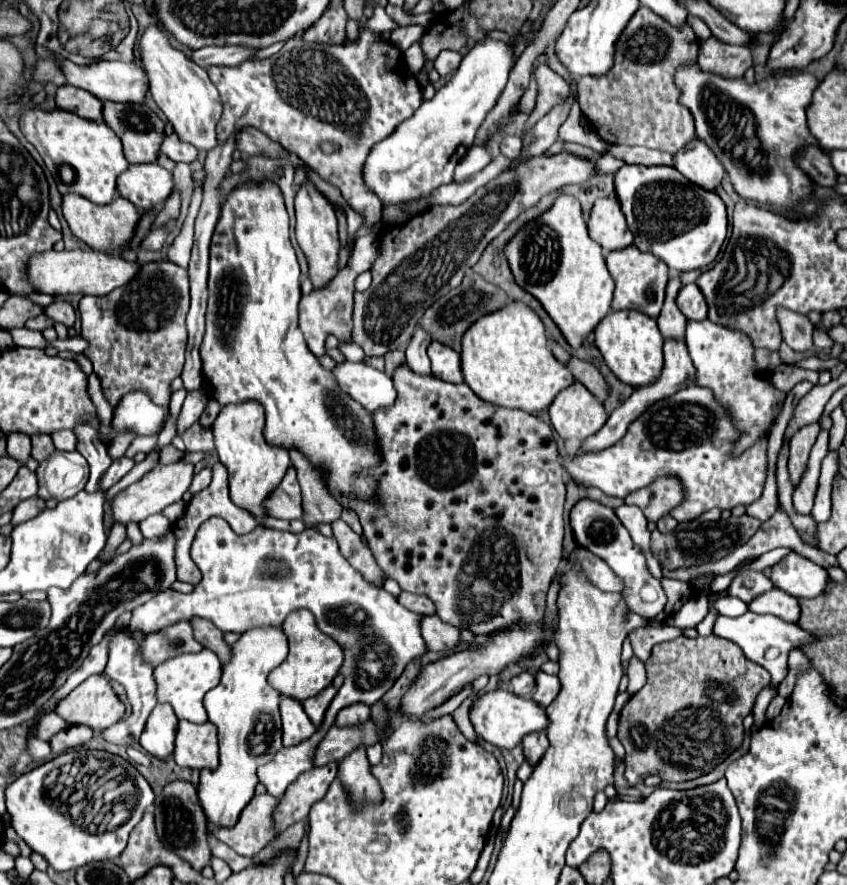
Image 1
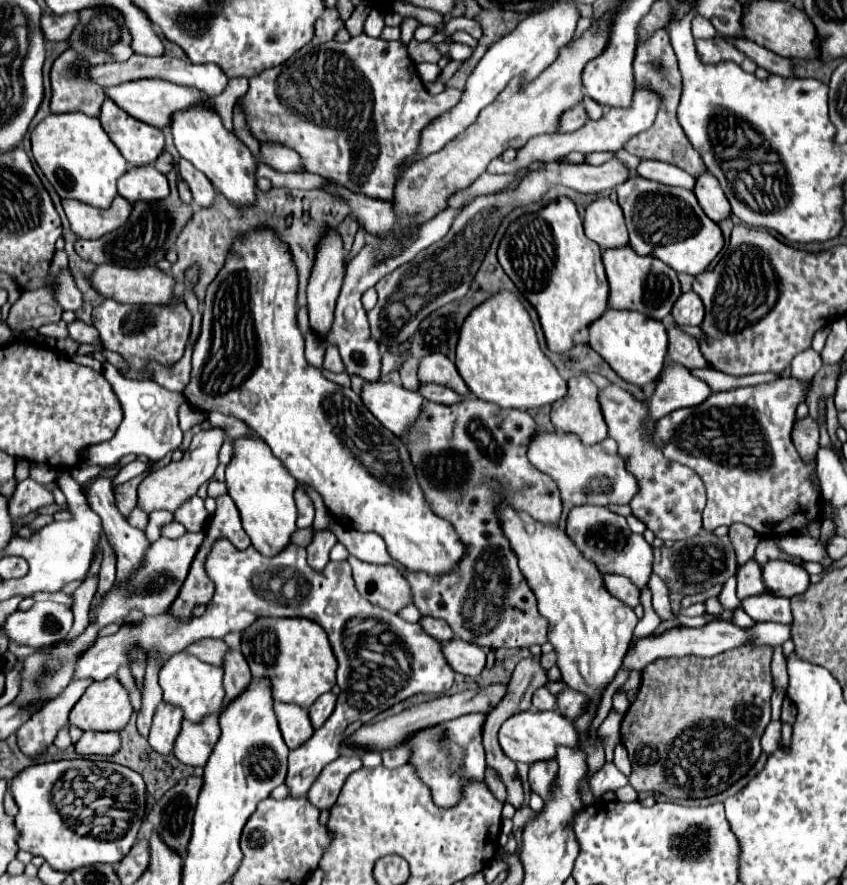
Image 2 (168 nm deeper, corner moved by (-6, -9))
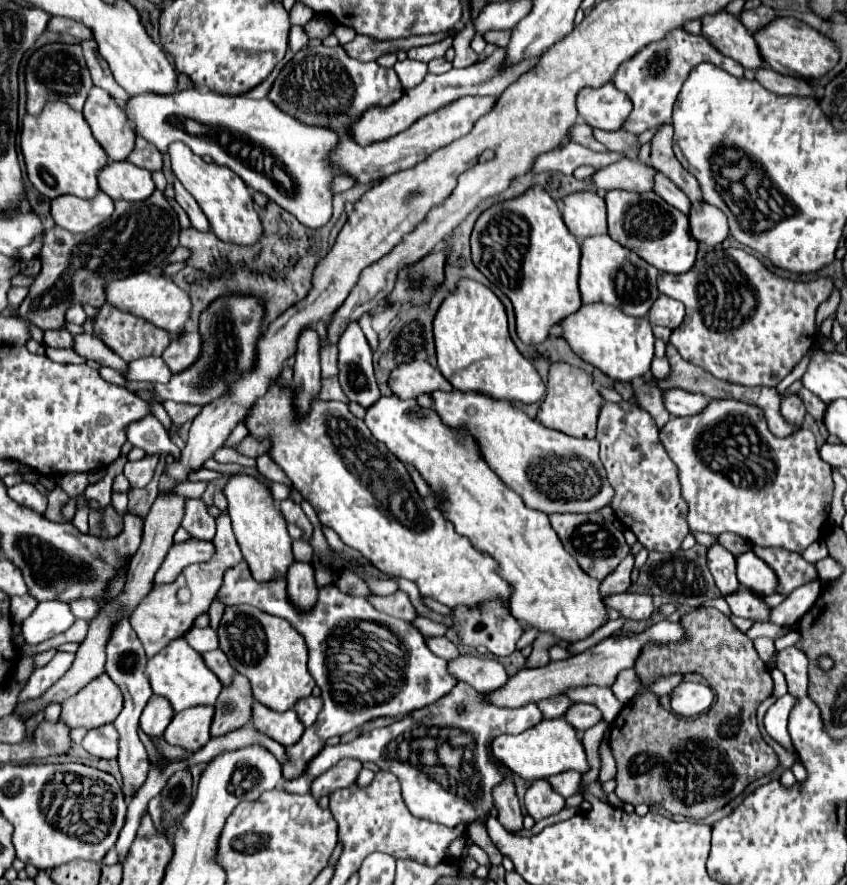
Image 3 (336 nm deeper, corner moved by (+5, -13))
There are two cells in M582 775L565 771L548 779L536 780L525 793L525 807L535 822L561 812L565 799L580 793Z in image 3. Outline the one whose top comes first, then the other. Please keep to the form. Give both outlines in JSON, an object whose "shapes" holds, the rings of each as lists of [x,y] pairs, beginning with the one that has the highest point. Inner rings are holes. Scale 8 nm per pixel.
{"shapes":[[[[565,771],[565,773],[548,778],[548,782],[554,792],[557,792],[565,799],[580,793],[581,781],[582,775],[578,775],[574,771]]],[[[548,779],[531,783],[524,796],[528,815],[532,816],[535,822],[557,814],[565,808],[565,798],[554,792]]]]}

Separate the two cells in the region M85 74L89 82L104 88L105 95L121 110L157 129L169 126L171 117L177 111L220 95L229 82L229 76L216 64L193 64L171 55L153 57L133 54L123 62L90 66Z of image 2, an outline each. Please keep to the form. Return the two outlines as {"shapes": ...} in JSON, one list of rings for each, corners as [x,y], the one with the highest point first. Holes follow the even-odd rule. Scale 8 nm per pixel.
{"shapes":[[[[133,54],[128,60],[123,62],[110,62],[90,66],[85,70],[85,74],[89,82],[99,84],[100,87],[106,88],[115,85],[121,85],[122,82],[138,80],[143,78],[161,78],[173,84],[179,84],[196,88],[207,95],[209,99],[225,90],[229,82],[229,76],[225,74],[224,70],[213,63],[193,64],[191,61],[180,60],[179,58],[172,58],[171,55],[161,55],[160,57],[147,56],[143,54]]],[[[143,78],[122,82],[105,88],[105,95],[110,98],[121,110],[157,129],[163,129],[171,124],[171,117],[177,111],[187,106],[197,105],[207,101],[208,97],[201,90],[184,85],[173,84],[161,78]]]]}

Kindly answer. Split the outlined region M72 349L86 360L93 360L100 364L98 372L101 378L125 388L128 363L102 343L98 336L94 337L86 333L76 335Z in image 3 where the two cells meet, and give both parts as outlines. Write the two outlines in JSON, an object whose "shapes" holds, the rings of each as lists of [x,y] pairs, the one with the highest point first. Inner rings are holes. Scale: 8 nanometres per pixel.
{"shapes":[[[[86,333],[76,335],[72,349],[86,360],[93,360],[100,366],[109,366],[126,377],[128,363],[121,356],[115,354],[115,351],[110,350],[109,346],[102,343],[98,336],[94,337]]],[[[100,366],[98,372],[99,374],[101,374],[101,378],[103,378],[104,380],[111,382],[116,386],[123,386],[125,388],[126,377],[123,377],[120,372],[113,370],[113,368],[109,368],[109,366]]]]}

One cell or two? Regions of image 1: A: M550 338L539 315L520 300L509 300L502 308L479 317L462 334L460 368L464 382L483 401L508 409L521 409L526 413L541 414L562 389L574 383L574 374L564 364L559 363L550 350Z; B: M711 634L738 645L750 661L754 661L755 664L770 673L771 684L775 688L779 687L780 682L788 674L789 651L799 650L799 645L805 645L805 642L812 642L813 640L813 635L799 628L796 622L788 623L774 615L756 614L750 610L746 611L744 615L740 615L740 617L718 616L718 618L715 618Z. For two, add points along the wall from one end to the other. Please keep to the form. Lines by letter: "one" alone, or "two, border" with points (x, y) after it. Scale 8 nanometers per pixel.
A: one
B: one

